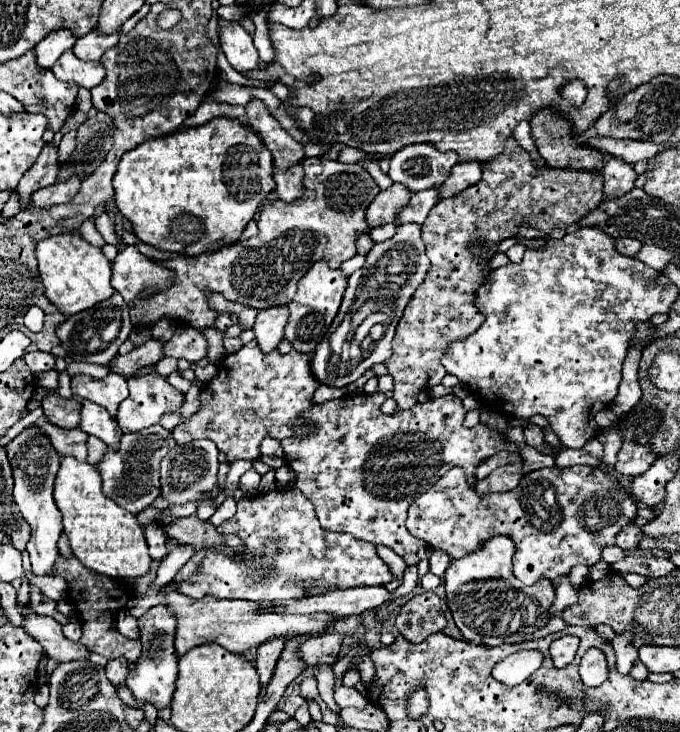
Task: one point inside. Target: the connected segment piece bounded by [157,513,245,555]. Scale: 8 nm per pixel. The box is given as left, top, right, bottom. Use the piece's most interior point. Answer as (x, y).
(190, 530)

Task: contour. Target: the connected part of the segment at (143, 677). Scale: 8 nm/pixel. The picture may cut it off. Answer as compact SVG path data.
M159 605L155 609L149 609L139 619L139 629L141 629L141 643L143 643L143 657L135 663L135 669L129 671L127 677L127 687L133 691L137 699L153 703L157 709L163 709L171 703L173 691L175 691L175 679L177 679L177 657L175 657L175 617L167 613L167 607Z

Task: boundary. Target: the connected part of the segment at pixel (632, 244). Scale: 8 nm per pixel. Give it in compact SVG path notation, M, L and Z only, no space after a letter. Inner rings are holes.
M615 239L615 247L617 247L617 251L621 251L623 255L631 255L631 257L635 257L635 253L641 249L641 241L635 241L635 239Z

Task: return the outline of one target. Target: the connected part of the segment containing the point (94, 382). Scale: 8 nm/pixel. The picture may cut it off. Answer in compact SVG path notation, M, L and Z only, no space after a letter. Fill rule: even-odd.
M109 373L103 379L75 375L71 377L71 391L79 399L89 399L97 405L103 405L111 415L117 413L119 403L129 395L127 379L119 373Z

